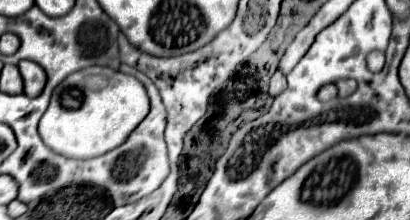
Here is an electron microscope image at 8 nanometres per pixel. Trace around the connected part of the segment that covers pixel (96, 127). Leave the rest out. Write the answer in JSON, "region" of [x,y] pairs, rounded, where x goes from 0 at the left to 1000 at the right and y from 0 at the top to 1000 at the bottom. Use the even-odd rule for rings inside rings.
{"region":[[[220,300],[171,336],[127,427],[122,482],[98,536],[93,600],[117,673],[161,718],[249,709],[317,618],[317,600],[356,536],[366,464],[351,391],[312,336],[254,300]]]}

